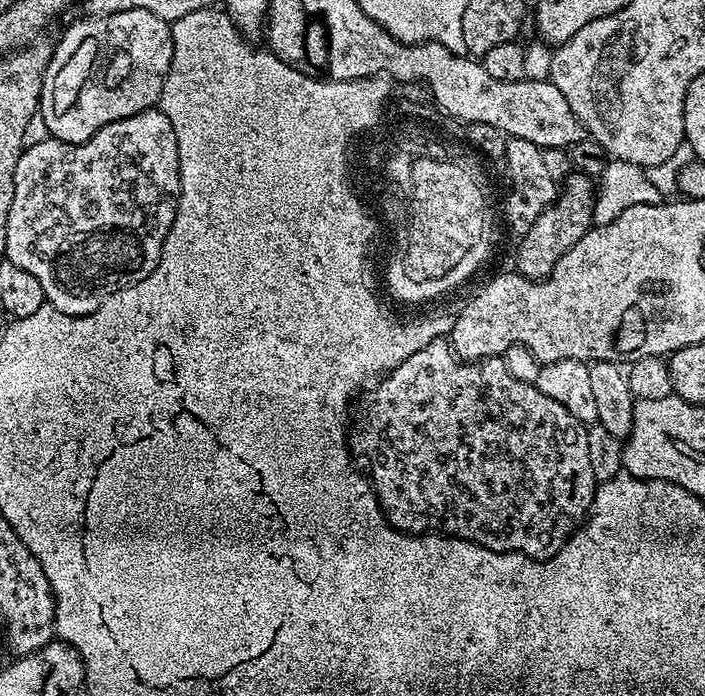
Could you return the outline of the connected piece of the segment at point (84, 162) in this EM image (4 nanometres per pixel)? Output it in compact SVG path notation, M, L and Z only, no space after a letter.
M162 111L140 112L136 116L107 124L104 128L99 128L84 144L66 144L63 140L47 138L37 145L25 147L18 158L18 166L14 170L14 202L10 202L6 226L6 259L14 262L14 266L22 266L26 274L34 274L34 278L42 282L45 301L53 308L71 316L85 316L94 311L107 296L113 296L118 290L142 282L155 270L160 261L162 246L166 242L166 234L176 217L176 203L179 201L178 138L174 138L174 126L170 126L170 118L166 118Z

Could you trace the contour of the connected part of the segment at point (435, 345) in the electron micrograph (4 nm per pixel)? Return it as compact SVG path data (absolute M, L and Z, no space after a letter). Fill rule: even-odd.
M441 338L430 342L430 346L419 348L418 354L406 358L406 362L402 362L393 372L387 373L376 386L368 405L361 410L360 417L357 420L355 417L348 434L348 442L351 455L357 461L364 460L363 467L372 488L376 491L376 501L396 531L454 536L457 540L470 540L473 544L490 549L491 552L518 552L532 560L548 560L559 554L565 542L588 519L592 499L595 498L598 487L594 470L590 470L588 428L581 424L578 418L574 418L570 410L558 406L558 402L554 402L552 398L546 398L546 394L542 394L542 390L538 390L535 384L518 382L518 378L514 378L514 374L506 370L503 359L489 358L465 362L452 351L449 341Z

